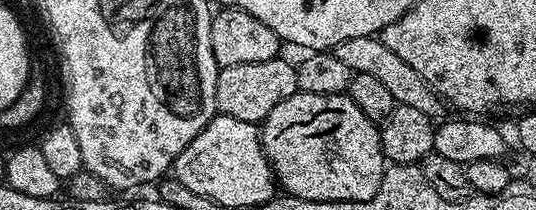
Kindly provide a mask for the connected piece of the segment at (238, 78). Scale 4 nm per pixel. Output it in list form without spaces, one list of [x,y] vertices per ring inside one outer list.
[[[280,56],[273,60],[261,60],[261,64],[233,64],[222,67],[217,76],[216,111],[225,116],[233,116],[233,120],[263,123],[269,116],[269,112],[273,112],[273,108],[277,108],[277,104],[281,104],[281,100],[289,100],[289,96],[300,93],[295,66],[287,63],[285,58]]]

